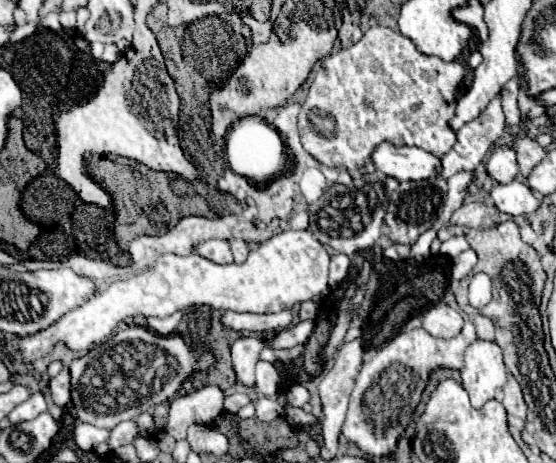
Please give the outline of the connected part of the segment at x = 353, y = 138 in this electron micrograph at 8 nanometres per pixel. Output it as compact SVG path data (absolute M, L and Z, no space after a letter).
M372 26L356 44L352 44L350 48L342 48L340 52L334 52L334 54L330 54L330 56L326 56L322 60L322 66L320 66L320 70L316 72L316 76L314 76L314 80L310 84L308 98L302 104L302 110L298 114L298 130L300 130L300 136L302 136L302 146L304 146L306 152L310 152L324 166L346 168L346 170L358 170L358 168L366 166L366 162L370 162L372 152L382 142L390 142L394 146L418 146L420 144L422 150L432 152L432 154L436 154L436 156L442 158L456 144L456 132L450 128L448 122L454 118L456 90L458 90L460 82L464 80L464 74L466 74L466 66L462 62L444 62L438 56L426 56L426 54L418 52L416 46L414 46L414 42L410 38L402 36L398 30L392 30L392 28L386 28L386 26Z

